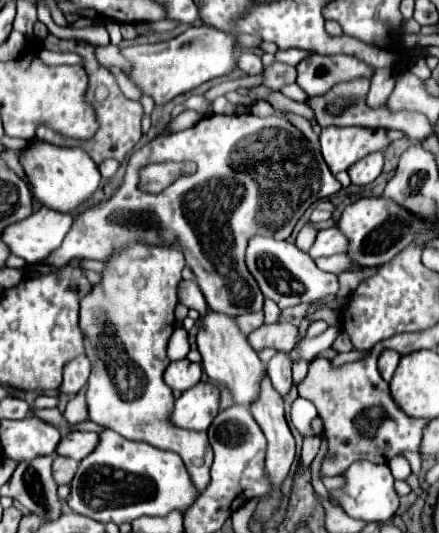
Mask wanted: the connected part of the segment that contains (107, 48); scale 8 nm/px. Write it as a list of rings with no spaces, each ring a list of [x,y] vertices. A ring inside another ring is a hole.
[[[103,45],[103,47],[95,47],[95,57],[97,57],[97,61],[103,65],[103,67],[119,67],[119,69],[123,69],[123,71],[127,71],[129,69],[129,65],[127,65],[127,61],[123,61],[123,55],[119,53],[119,47],[115,47],[115,45]]]

